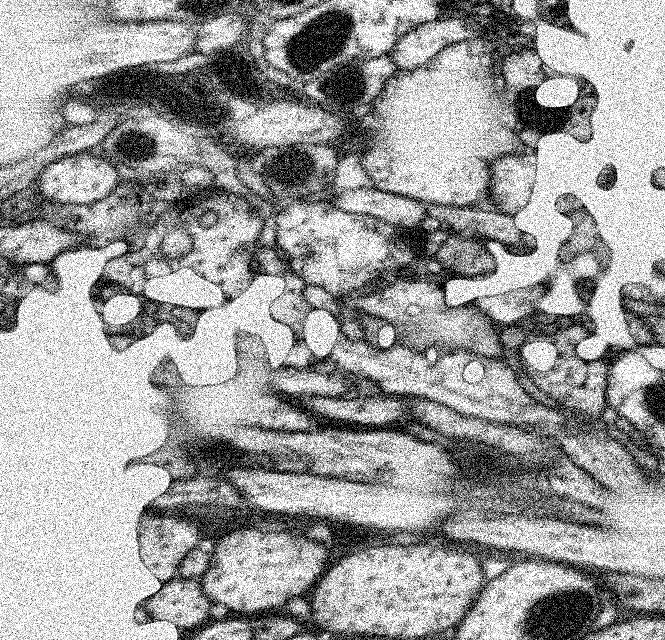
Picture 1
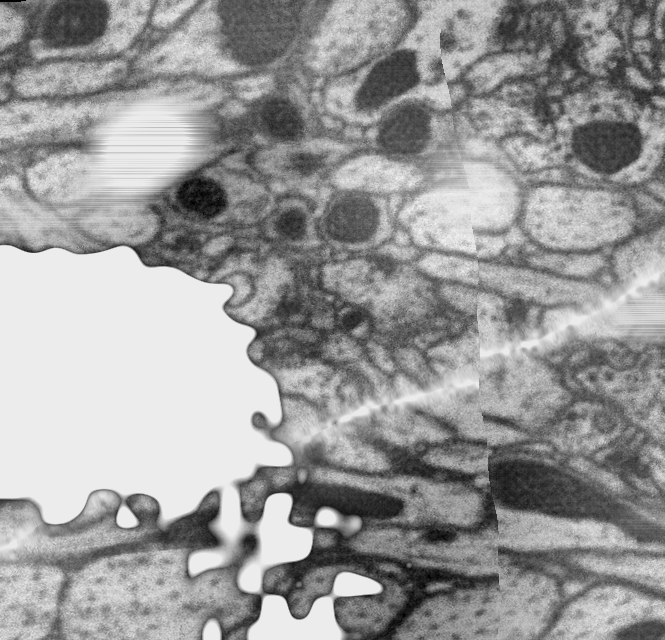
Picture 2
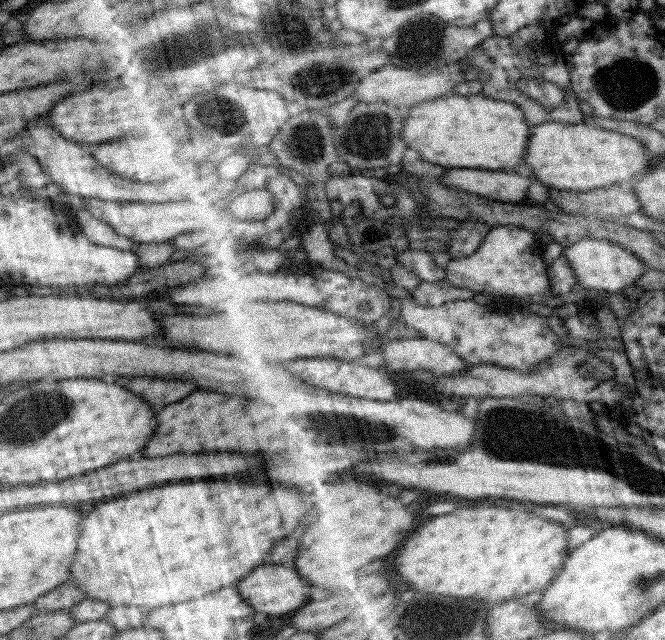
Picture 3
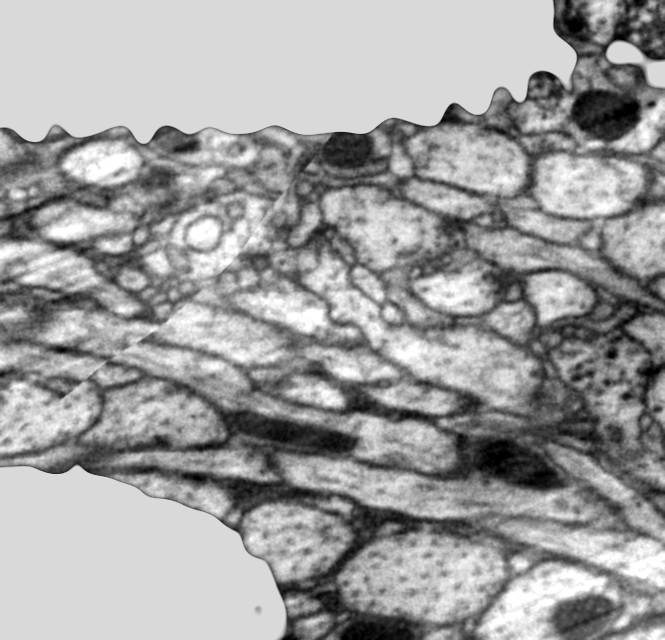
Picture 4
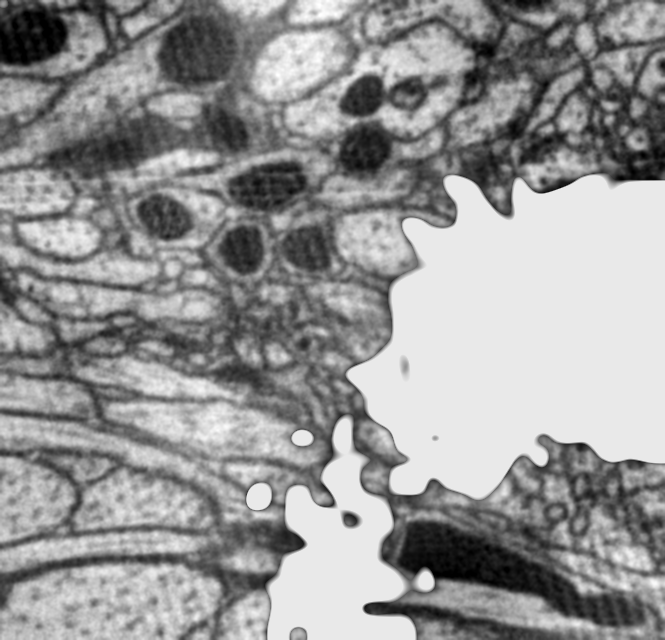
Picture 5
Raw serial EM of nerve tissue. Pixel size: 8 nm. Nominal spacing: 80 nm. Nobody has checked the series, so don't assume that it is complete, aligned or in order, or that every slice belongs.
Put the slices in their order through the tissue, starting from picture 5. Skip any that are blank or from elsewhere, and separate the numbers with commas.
5, 3, 2, 4, 1

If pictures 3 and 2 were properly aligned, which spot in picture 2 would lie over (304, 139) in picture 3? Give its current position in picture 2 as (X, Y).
(287, 222)

